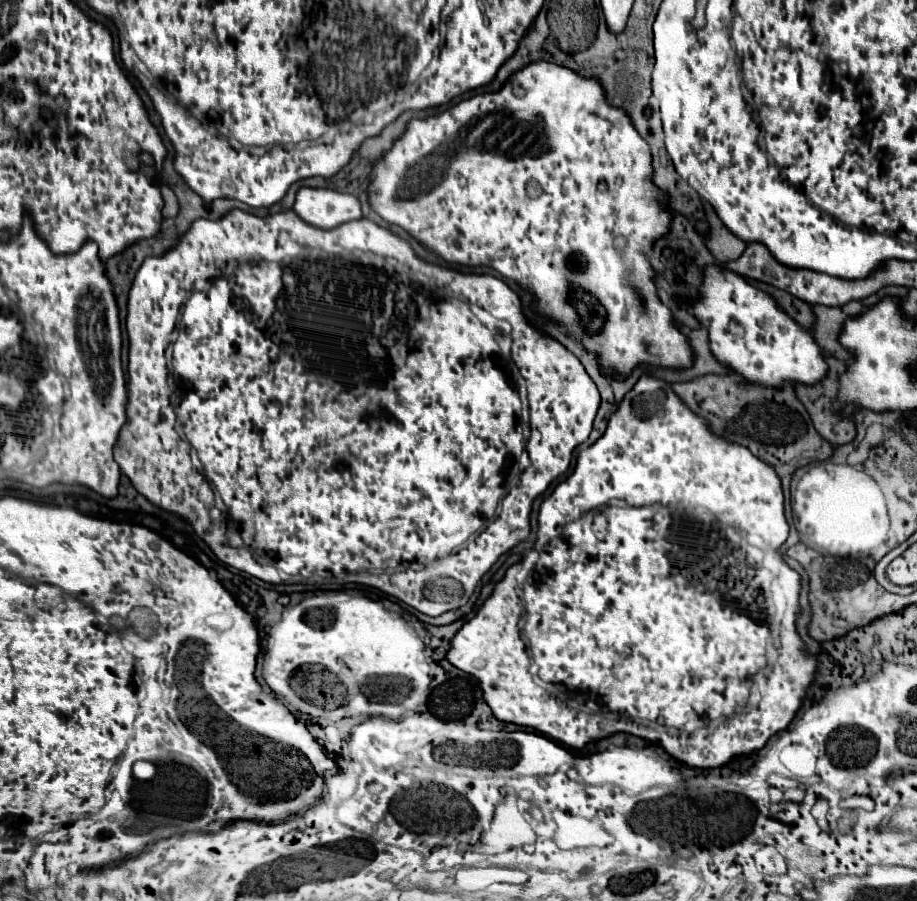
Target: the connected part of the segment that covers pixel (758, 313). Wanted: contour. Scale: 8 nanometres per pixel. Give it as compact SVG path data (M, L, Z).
M712 264L706 268L702 300L698 300L698 304L692 306L692 312L700 320L700 324L706 326L710 332L712 354L720 362L730 366L734 372L744 376L748 382L758 382L762 386L772 386L772 388L780 388L784 382L814 384L828 370L822 348L790 316L786 316L780 308L776 308L776 302L772 300L772 296L750 286L746 280L742 280L742 276L720 268L720 264Z

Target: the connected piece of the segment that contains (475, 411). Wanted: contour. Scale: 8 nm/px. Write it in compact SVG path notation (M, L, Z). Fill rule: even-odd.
M238 210L238 212L230 212L230 214L226 214L226 216L224 216L224 218L220 218L220 220L216 220L216 221L212 221L212 220L196 220L196 222L194 222L194 224L192 224L192 228L190 228L190 230L188 230L188 232L186 232L186 234L184 234L184 236L182 236L182 238L180 238L180 242L178 242L178 246L176 246L176 248L172 248L172 250L168 250L168 252L166 252L166 254L164 254L164 256L160 256L160 258L146 258L146 260L144 260L144 264L142 264L142 266L140 266L140 270L138 270L138 274L136 274L136 278L134 278L134 284L132 284L132 288L130 288L130 296L128 296L128 316L126 316L126 330L128 330L128 342L130 342L130 346L128 346L128 386L126 386L126 388L128 388L128 402L126 402L126 424L124 424L124 428L122 428L122 430L120 430L120 436L118 436L118 442L116 442L116 446L114 446L114 458L116 458L116 462L118 462L118 466L120 466L120 468L122 468L122 472L124 472L124 474L126 474L126 476L128 476L128 478L130 478L130 482L132 482L132 484L134 484L134 488L136 488L136 490L138 490L138 492L140 492L140 494L144 494L144 496L146 496L146 498L148 498L148 500L150 500L150 502L154 502L154 504L156 504L156 506L160 506L160 508L166 508L166 510L170 510L170 512L176 512L176 514L180 514L180 516L184 516L184 518L186 518L186 520L188 520L188 522L190 522L190 524L192 524L192 528L194 528L194 530L196 530L196 534L198 534L198 536L200 536L200 538L202 538L202 540L204 540L204 542L206 542L206 544L208 544L208 546L210 546L210 548L212 548L212 550L214 550L214 554L216 554L216 556L218 556L218 558L220 558L220 560L222 560L222 562L224 562L224 564L230 564L230 566L234 566L234 568L238 568L238 570L244 570L244 572L248 572L248 574L252 574L252 576L256 576L256 578L260 578L260 580L264 580L264 582L270 582L270 584L278 584L278 582L280 582L280 580L278 580L278 578L276 578L276 572L274 572L274 568L272 568L272 566L268 566L268 564L264 564L264 563L274 563L274 566L276 566L276 568L280 568L280 570L282 570L282 571L280 571L280 570L278 570L278 571L279 571L279 575L280 575L280 578L281 578L281 580L282 580L282 583L280 583L280 584L285 584L285 583L286 583L286 584L298 584L298 583L315 583L315 586L317 586L317 587L320 587L320 586L322 586L322 585L324 585L324 584L329 584L329 583L337 583L337 584L341 584L341 585L343 585L343 584L348 584L348 583L355 583L355 584L359 584L359 574L360 574L360 584L366 584L366 586L374 586L374 588L378 588L378 590L382 590L382 593L383 593L383 594L384 594L384 595L386 595L386 596L390 596L390 597L391 597L391 598L394 598L394 599L396 599L396 600L398 600L398 601L399 601L399 602L401 602L401 603L404 603L404 604L406 604L406 605L407 605L407 606L412 606L412 608L416 608L416 610L420 610L420 612L422 612L422 614L428 614L428 616L440 616L440 614L444 614L444 612L448 612L448 610L456 610L456 608L460 608L460 606L464 606L464 604L466 604L466 602L468 602L468 600L470 600L470 596L472 596L472 594L474 594L474 588L476 588L476 584L478 584L478 582L480 582L480 578L482 578L482 576L484 576L484 574L486 574L486 572L488 572L488 570L490 570L490 568L492 568L492 564L494 564L494 562L496 562L496 560L498 560L498 558L500 558L500 556L502 556L502 554L504 554L504 552L508 552L508 550L510 550L510 548L514 548L514 546L518 546L518 544L522 544L522 542L526 542L526 540L528 540L528 538L530 538L530 512L532 512L532 502L534 502L534 500L536 500L536 498L538 498L538 496L540 496L540 494L542 494L542 492L544 492L544 490L546 490L546 488L548 488L548 486L550 486L550 484L552 484L552 482L554 482L554 480L556 480L556 478L558 478L558 476L560 476L560 474L564 474L564 472L566 472L566 470L568 470L568 466L570 466L570 462L572 462L572 452L574 452L574 448L576 448L576 446L578 446L578 444L582 444L582 442L584 442L584 440L587 440L587 439L588 439L588 434L590 434L590 430L592 430L592 422L594 422L594 416L596 416L596 412L598 412L598 406L600 406L600 394L598 394L598 388L596 388L596 384L594 384L594 382L592 382L592 380L590 380L590 376L588 376L588 374L586 374L586 370L584 370L584 366L582 366L582 364L580 364L580 360L578 360L578 358L576 358L576 356L574 356L574 354L572 354L572 352L568 352L568 350L566 350L566 348L564 348L564 346L562 346L562 344L558 344L558 342L556 342L556 340L552 340L552 338L546 338L546 336L544 336L544 334L540 334L540 332L538 332L538 330L536 330L536 328L532 328L532 326L530 326L530 324L528 324L528 320L526 320L526 318L524 318L524 316L522 316L522 308L520 308L520 298L518 298L518 294L516 294L516 292L512 292L512 290L510 290L510 286L508 286L508 284L506 284L506 282L502 282L502 280L500 280L500 278L496 278L496 276L474 276L474 274L463 274L463 273L462 273L462 272L459 272L459 271L456 271L456 272L455 272L455 271L456 271L456 270L455 270L455 269L453 269L453 268L447 268L447 267L444 267L444 266L441 266L441 265L438 265L438 264L434 264L434 263L428 263L428 262L426 262L426 261L425 261L425 260L423 260L423 259L421 259L421 258L418 258L418 256L416 256L416 254L414 254L414 252L412 252L412 248L410 248L410 244L408 244L408 242L406 242L406 240L400 240L400 238L396 238L396 236L394 236L394 234L390 234L390 232L388 232L388 230L386 230L386 228L380 228L380 226L378 226L378 224L374 224L374 222L370 222L370 220L366 220L366 218L360 218L360 220L356 220L356 221L352 221L352 222L348 222L348 223L344 223L344 224L342 224L342 225L339 225L339 226L337 226L337 227L335 227L335 228L333 228L333 229L331 229L331 230L320 230L320 228L314 228L314 226L308 226L308 224L306 224L306 222L302 222L302 220L300 220L300 218L298 218L298 216L296 216L296 214L294 214L294 212L292 212L292 210L288 210L288 212L280 212L280 214L274 214L274 216L268 216L268 218L258 218L258 216L254 216L254 214L246 214L246 212L240 212L240 210ZM231 262L236 262L236 264L238 264L238 266L236 266L236 270L234 270L234 274L233 274L233 270L232 270L232 269L231 269ZM420 280L422 280L422 282L424 282L424 284L426 284L426 312L428 312L428 314L426 314L426 318L428 318L428 320L424 320L424 312L422 312L422 316L420 316L420 306L422 306L422 310L424 310L424 304L420 304L420 294L422 294L422 290L424 290L424 288L422 288L422 284L420 284ZM494 329L496 329L496 330L501 330L501 331L502 331L502 332L504 332L504 333L505 333L505 335L508 335L508 339L509 339L509 340L508 340L508 342L509 342L509 341L510 341L510 333L511 333L511 330L512 330L512 362L514 362L514 364L516 364L516 366L518 366L518 370L520 370L520 374L522 374L522 378L524 378L524 380L526 380L526 384L528 384L528 404L530 404L530 438L528 438L528 444L526 444L526 442L524 442L524 434L522 434L522 424L520 424L520 410L522 410L522 404L520 404L520 398L518 398L518 392L516 392L516 386L514 386L514 382L512 382L512 378L510 378L510 374L508 374L508 370L506 370L506 368L504 368L504 366L502 366L502 364L498 364L498 360L494 360L494 359L493 359L493 358L491 358L491 356L490 356L490 355L497 355L497 354L498 354L498 353L499 353L499 349L500 349L500 348L499 348L499 345L498 345L498 344L497 344L497 342L496 342L496 340L495 340L495 338L494 338L494 336L493 336L493 334L492 334L492 330L494 330ZM175 342L176 342L176 346L178 346L178 356L176 356L176 358L174 358L174 362L172 362L172 368L169 368L169 366L168 366L168 363L167 363L167 360L166 360L166 356L164 356L164 350L166 350L166 346L168 346L168 347L169 347L169 346L170 346L170 345L171 345L171 344L172 344L172 346L173 346L173 348L174 348L174 344L175 344ZM173 385L175 385L175 386L176 386L176 390L177 390L177 392L178 392L178 394L177 394L177 393L174 393L174 394L173 394L173 396L172 396L172 390L170 390L170 386L173 386ZM524 446L526 446L526 450L528 450L528 456L530 456L530 466L528 466L528 468L526 468L526 470L524 470L524 472L522 472L522 473L521 473L521 475L520 475L520 480L519 480L519 482L518 482L518 483L517 483L517 484L516 484L516 485L515 485L515 486L512 486L512 485L510 485L510 484L509 484L509 483L508 483L508 481L507 481L507 478L508 478L508 475L509 475L509 471L510 471L510 468L511 468L511 466L512 466L512 465L513 465L513 463L514 463L514 462L515 462L515 461L516 461L516 460L517 460L517 459L518 459L518 457L519 457L519 456L520 456L520 454L522 454L522 450L524 450ZM428 492L432 492L432 498L424 498L424 496L426 496L426 494L428 494ZM227 510L228 510L228 516L230 516L230 517L229 517L229 518L228 518L228 536L227 536L227 534L226 534L226 530L227 530L227 529L226 529L226 518L220 518L220 511L221 511L221 512L222 512L222 513L223 513L223 512L227 512Z

